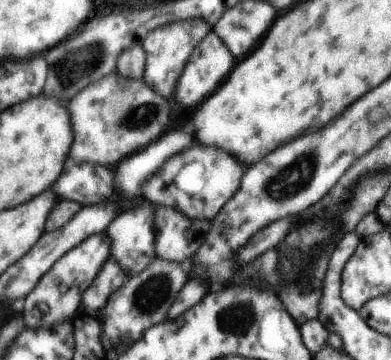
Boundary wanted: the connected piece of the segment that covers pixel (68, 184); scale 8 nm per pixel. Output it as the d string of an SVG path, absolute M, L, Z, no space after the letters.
M68 160L68 170L60 174L60 182L56 182L54 190L62 200L76 200L82 206L92 206L100 202L108 202L114 190L112 170L94 164L76 164Z

